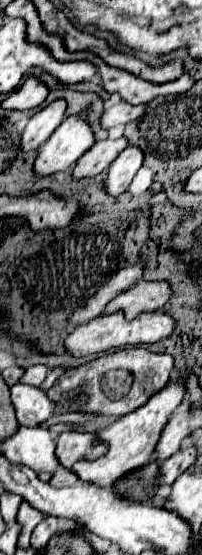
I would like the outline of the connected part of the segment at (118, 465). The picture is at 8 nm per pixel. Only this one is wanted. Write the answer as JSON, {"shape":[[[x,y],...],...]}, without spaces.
{"shape":[[[175,379],[169,381],[159,393],[155,393],[155,397],[151,397],[151,401],[147,401],[143,407],[135,409],[133,413],[127,413],[125,417],[121,417],[119,421],[107,425],[105,429],[97,431],[97,437],[101,441],[109,443],[109,451],[105,457],[97,459],[97,461],[79,461],[73,465],[73,471],[83,479],[83,481],[91,481],[91,483],[99,483],[101,487],[109,487],[113,485],[113,481],[117,477],[121,477],[127,471],[137,469],[139,465],[145,465],[153,459],[153,449],[159,441],[159,433],[163,431],[163,425],[167,425],[171,413],[181,405],[183,397],[185,397],[185,379]]]}

